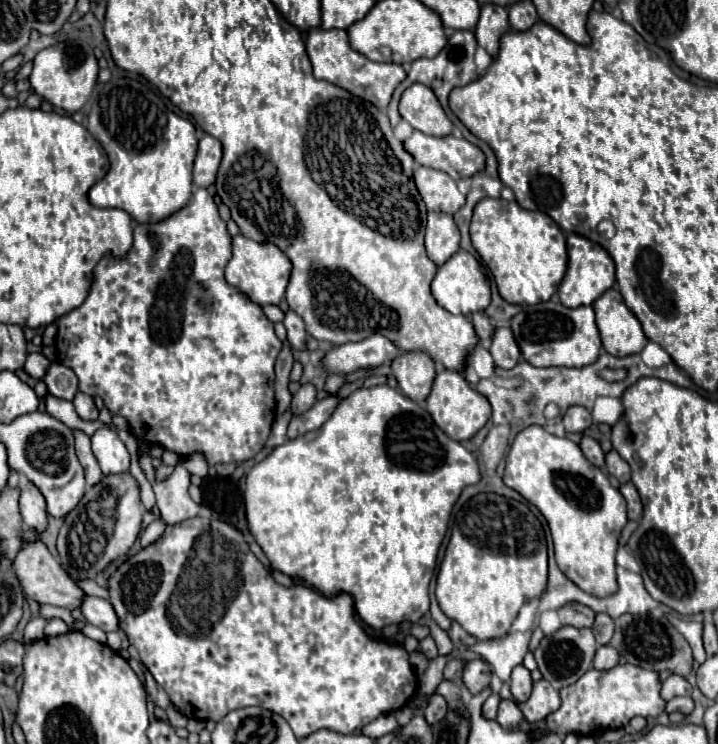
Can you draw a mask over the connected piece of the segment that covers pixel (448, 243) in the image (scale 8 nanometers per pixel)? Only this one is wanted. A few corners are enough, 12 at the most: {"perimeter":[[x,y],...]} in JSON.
{"perimeter":[[429,213],[425,247],[439,267],[459,251],[451,215]]}

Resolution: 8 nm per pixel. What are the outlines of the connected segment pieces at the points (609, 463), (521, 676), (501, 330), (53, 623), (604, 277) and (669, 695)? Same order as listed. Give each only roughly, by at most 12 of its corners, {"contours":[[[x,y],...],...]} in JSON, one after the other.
{"contours":[[[615,449],[605,453],[609,475],[627,483],[631,479],[629,465]],[[523,665],[511,673],[511,693],[517,703],[527,701],[533,687]],[[497,327],[491,355],[501,369],[513,369],[521,349],[509,327]],[[49,619],[45,625],[45,635],[63,635],[65,623],[61,619]],[[583,235],[567,237],[559,285],[567,307],[593,305],[615,285],[611,255]],[[669,675],[663,681],[665,701],[677,695],[691,695],[691,685],[683,677]]]}

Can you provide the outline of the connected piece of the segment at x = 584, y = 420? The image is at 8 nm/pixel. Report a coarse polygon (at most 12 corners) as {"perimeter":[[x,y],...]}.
{"perimeter":[[571,405],[563,415],[569,433],[583,433],[591,425],[591,413]]}

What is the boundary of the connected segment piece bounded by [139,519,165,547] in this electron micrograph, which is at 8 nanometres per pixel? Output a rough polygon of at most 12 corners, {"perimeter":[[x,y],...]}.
{"perimeter":[[153,521],[139,537],[141,547],[155,543],[163,531],[163,521]]}

